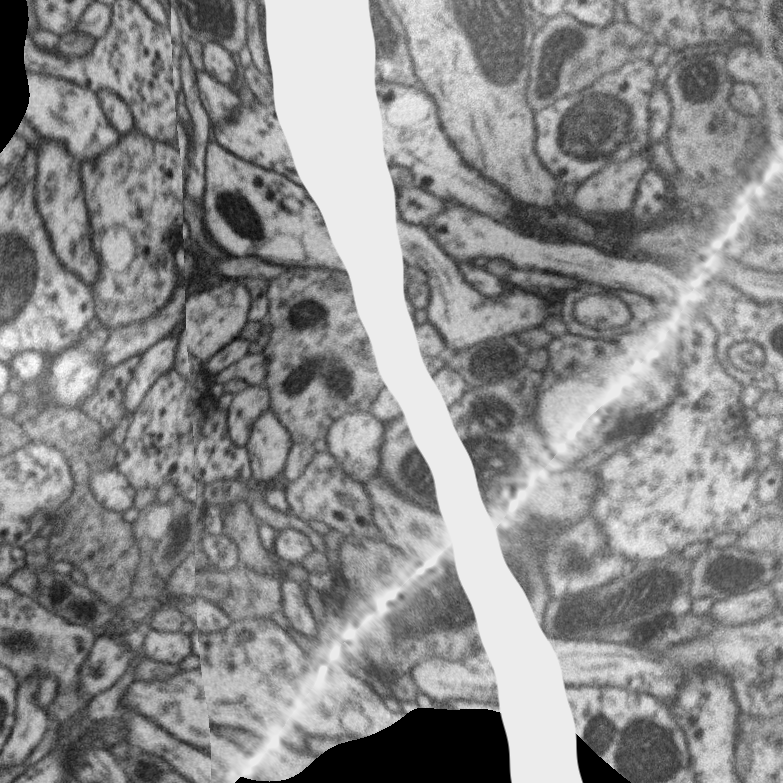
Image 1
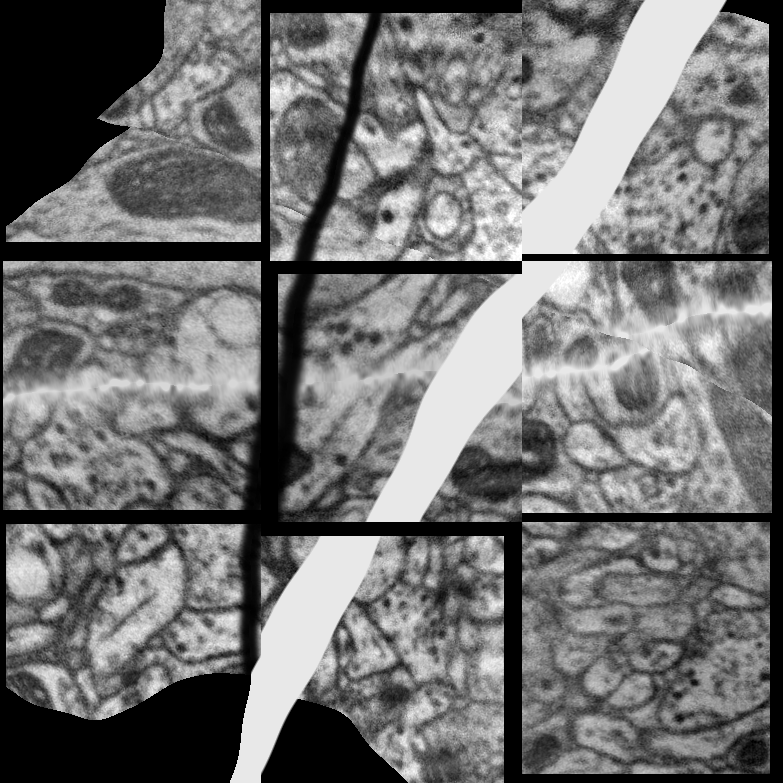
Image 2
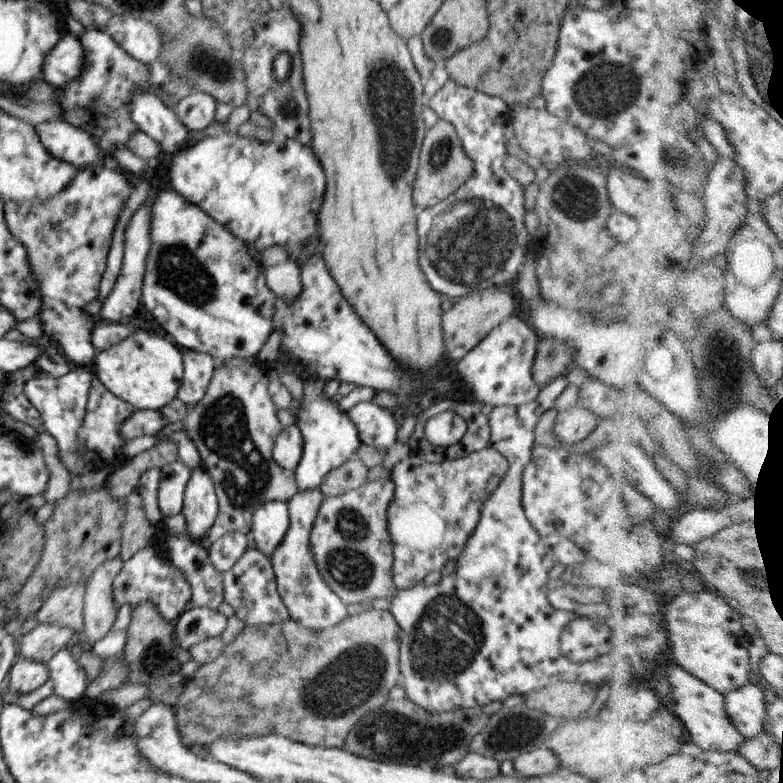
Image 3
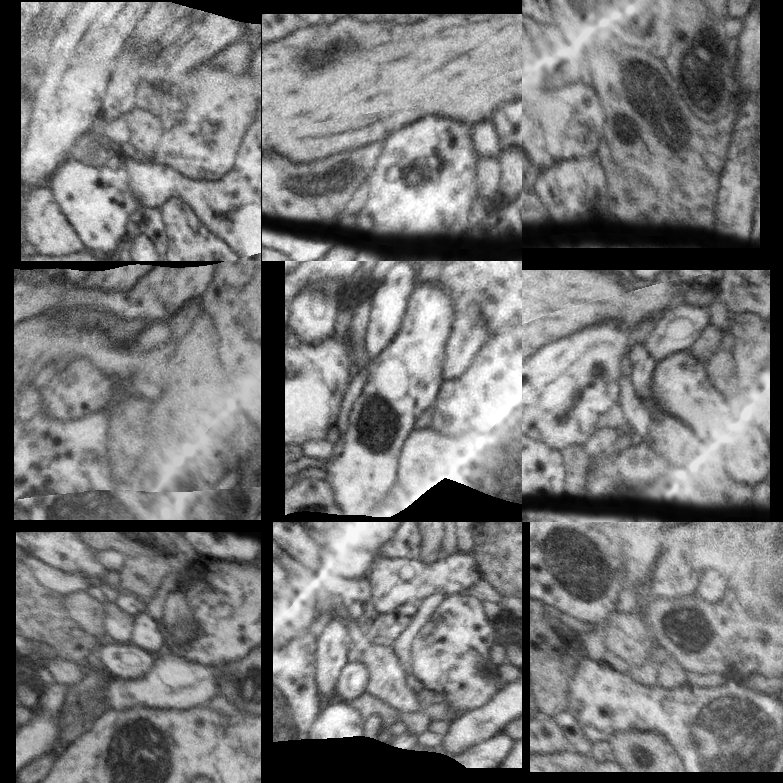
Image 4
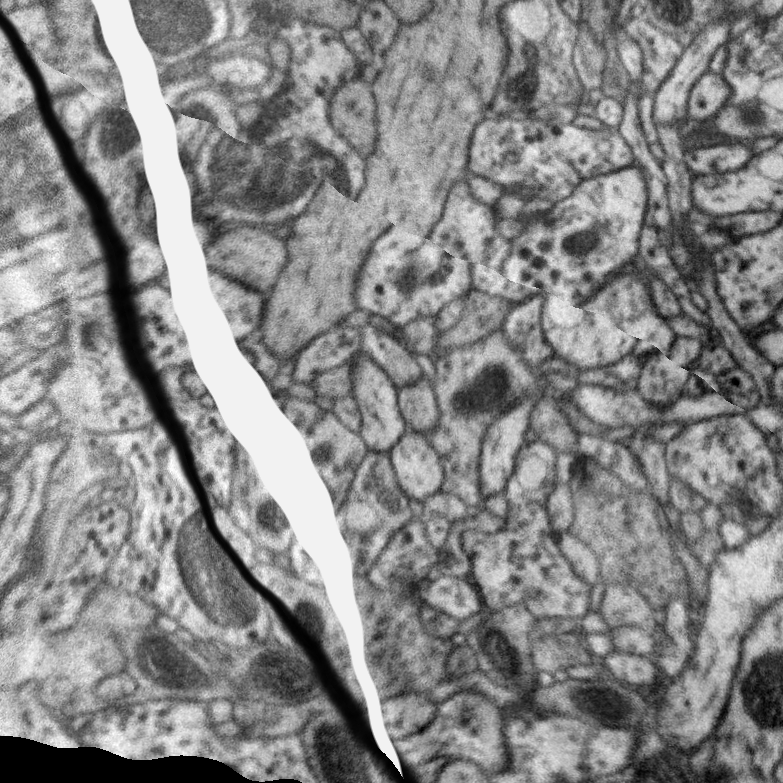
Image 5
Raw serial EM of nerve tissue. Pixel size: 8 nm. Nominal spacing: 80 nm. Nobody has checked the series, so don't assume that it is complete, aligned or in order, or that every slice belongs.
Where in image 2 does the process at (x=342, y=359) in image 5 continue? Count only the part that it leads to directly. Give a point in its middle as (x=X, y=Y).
(x=461, y=297)

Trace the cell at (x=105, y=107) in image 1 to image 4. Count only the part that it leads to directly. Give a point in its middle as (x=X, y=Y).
(x=390, y=295)

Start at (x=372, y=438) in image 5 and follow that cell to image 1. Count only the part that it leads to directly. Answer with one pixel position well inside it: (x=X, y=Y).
(x=243, y=209)

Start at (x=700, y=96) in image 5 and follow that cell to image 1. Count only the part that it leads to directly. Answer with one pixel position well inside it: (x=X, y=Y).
(x=97, y=19)

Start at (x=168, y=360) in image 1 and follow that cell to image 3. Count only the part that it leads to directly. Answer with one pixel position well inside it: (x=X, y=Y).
(x=61, y=401)

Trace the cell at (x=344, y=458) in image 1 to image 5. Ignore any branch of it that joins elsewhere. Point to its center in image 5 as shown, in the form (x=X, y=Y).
(x=417, y=472)

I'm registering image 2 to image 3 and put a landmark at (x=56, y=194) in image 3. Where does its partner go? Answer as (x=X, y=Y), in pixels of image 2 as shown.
(x=193, y=557)

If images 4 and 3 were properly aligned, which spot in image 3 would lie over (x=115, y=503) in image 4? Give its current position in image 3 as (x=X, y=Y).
(x=477, y=656)

